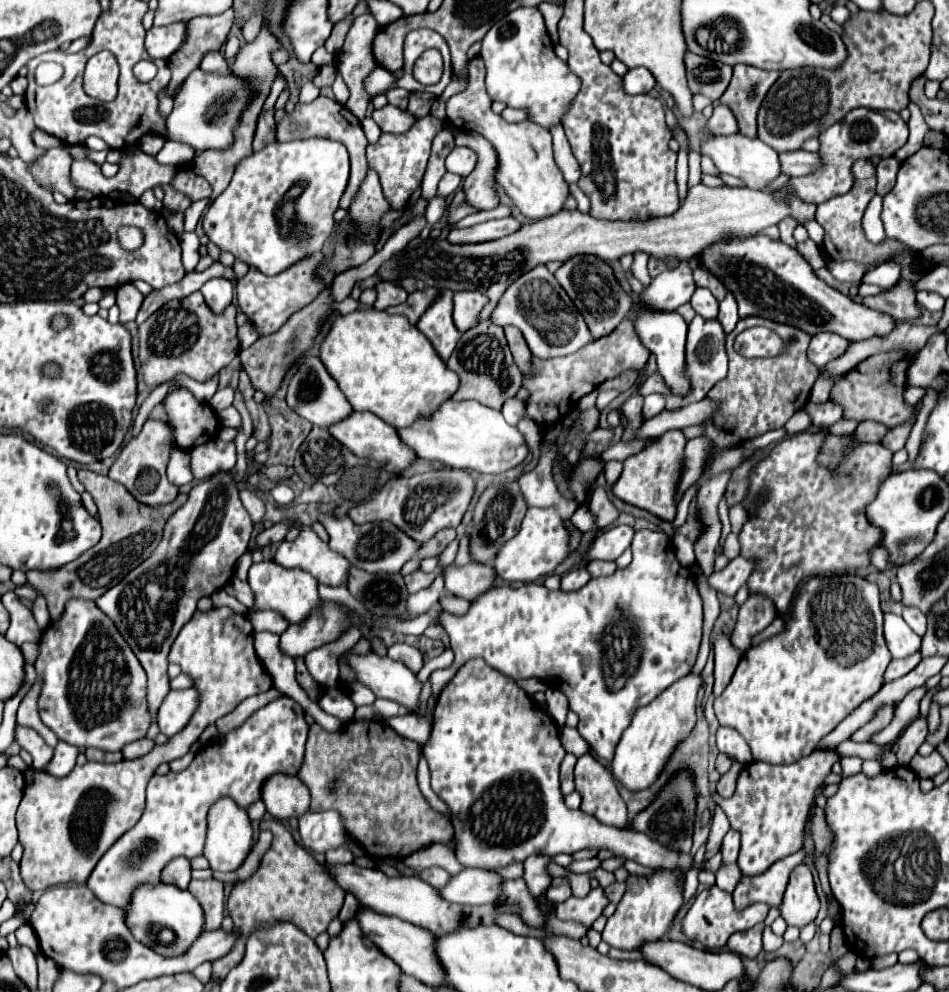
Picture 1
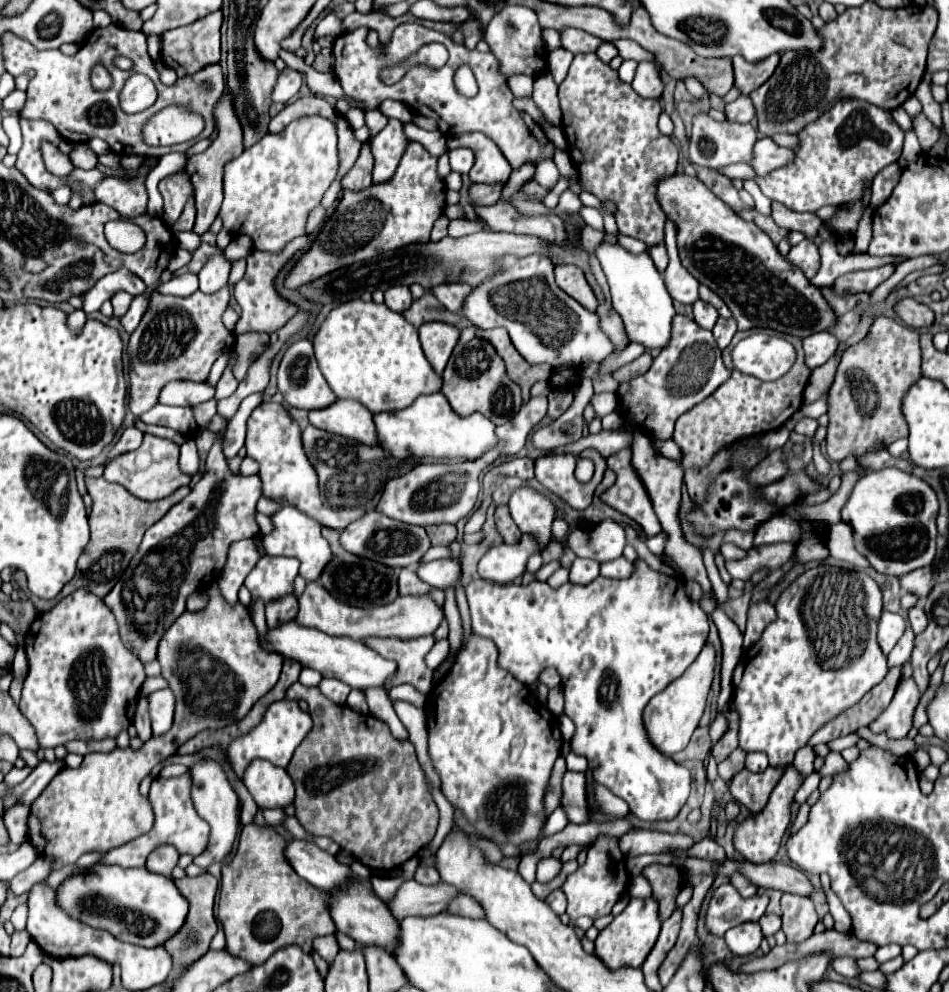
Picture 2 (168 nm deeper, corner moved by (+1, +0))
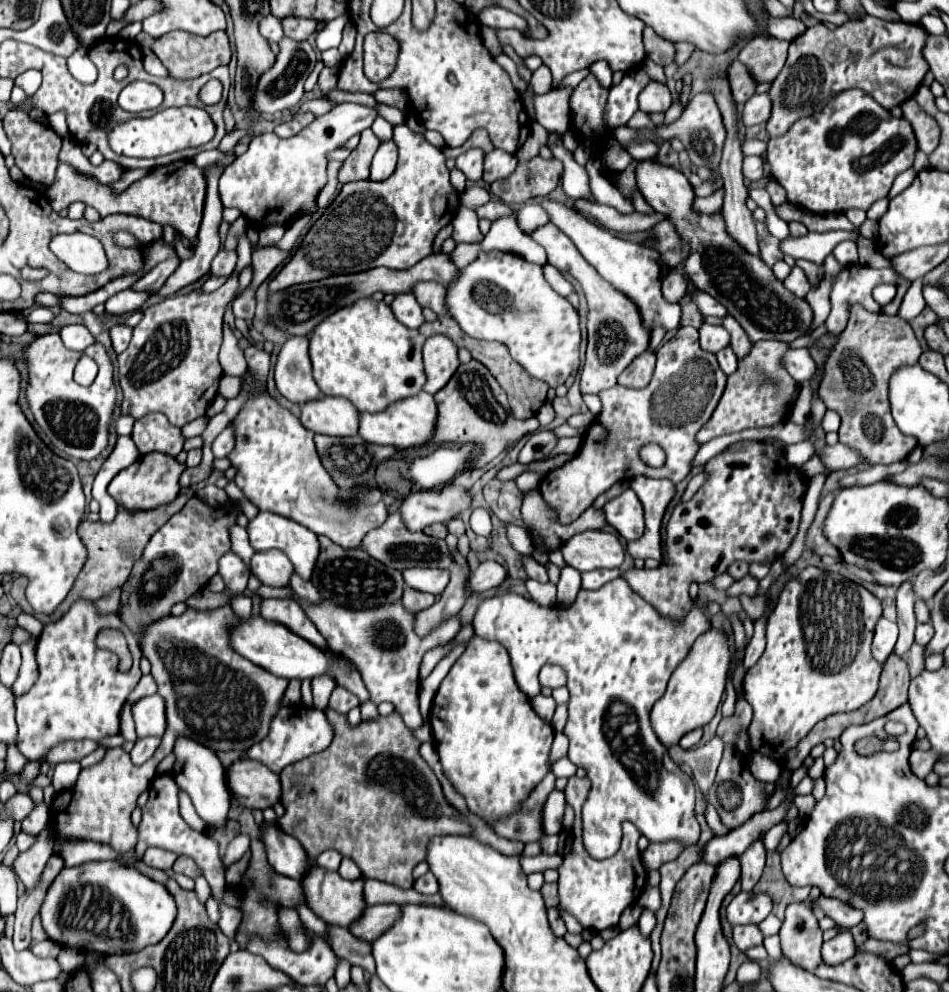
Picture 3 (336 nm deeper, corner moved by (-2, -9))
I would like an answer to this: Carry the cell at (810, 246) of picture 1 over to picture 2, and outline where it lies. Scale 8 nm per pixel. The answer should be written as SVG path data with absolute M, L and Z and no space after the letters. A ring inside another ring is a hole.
M801 241L799 245L791 247L791 251L787 255L787 261L791 265L795 265L797 269L801 269L807 279L811 279L817 273L817 269L819 269L817 245L809 243L809 241Z

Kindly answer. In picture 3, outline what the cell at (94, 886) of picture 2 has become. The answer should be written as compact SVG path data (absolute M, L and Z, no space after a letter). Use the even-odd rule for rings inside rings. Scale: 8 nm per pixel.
M86 862L76 868L62 868L48 888L40 916L48 938L54 942L68 942L68 946L84 946L104 954L130 954L160 942L168 934L176 920L176 902L162 884L138 870L118 866L116 862Z

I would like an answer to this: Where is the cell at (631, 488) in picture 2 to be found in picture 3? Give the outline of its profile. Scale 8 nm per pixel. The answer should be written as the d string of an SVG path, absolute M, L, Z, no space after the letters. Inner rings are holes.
M632 488L604 506L606 522L612 524L626 540L638 540L644 534L644 510Z

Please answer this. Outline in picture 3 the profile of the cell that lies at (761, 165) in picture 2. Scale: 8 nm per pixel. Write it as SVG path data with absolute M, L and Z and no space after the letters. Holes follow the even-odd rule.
M746 156L744 158L744 178L748 180L758 180L764 176L764 160L762 156Z

